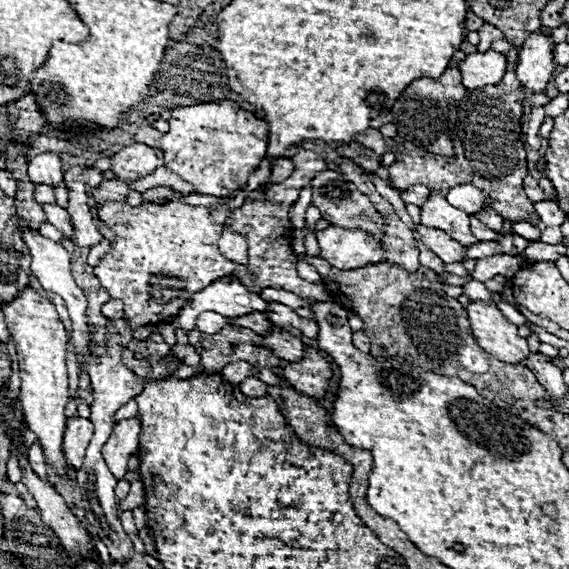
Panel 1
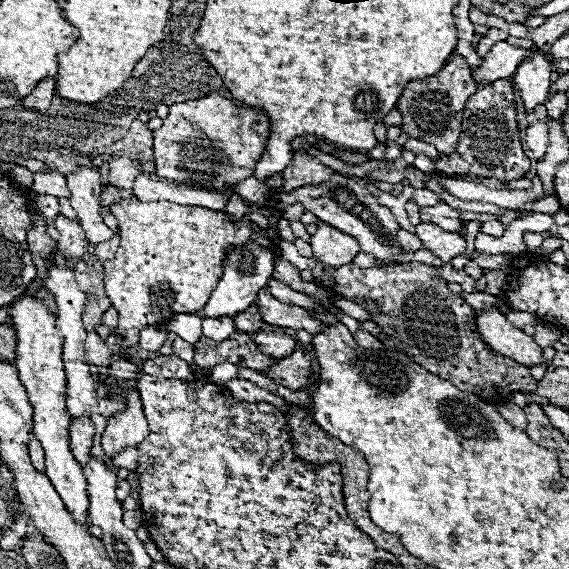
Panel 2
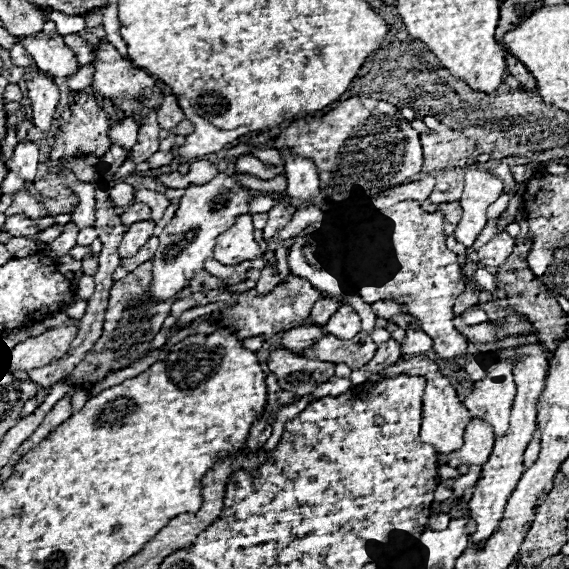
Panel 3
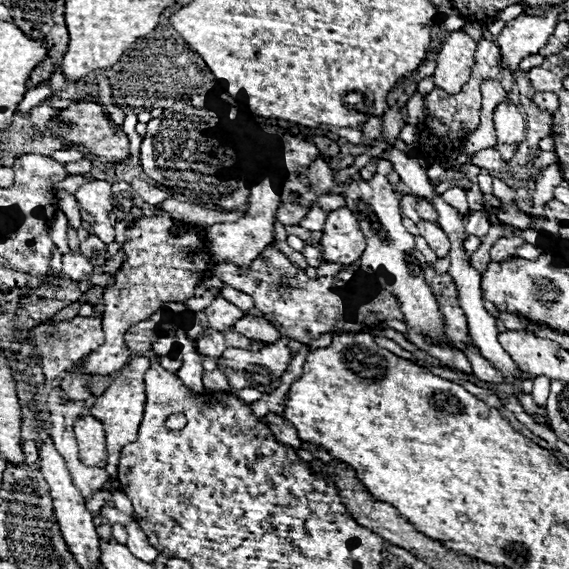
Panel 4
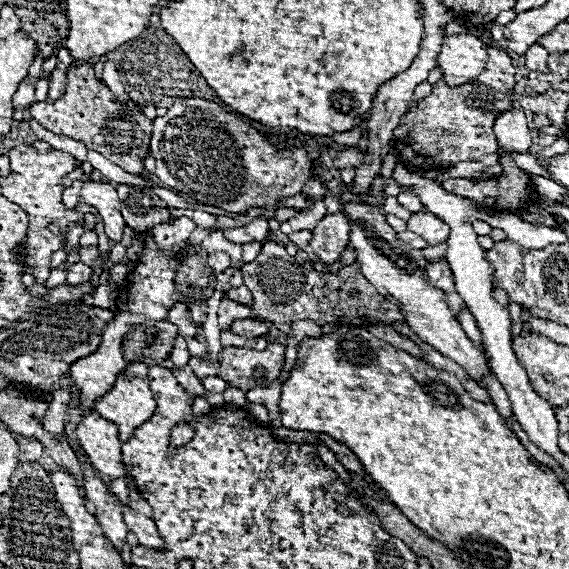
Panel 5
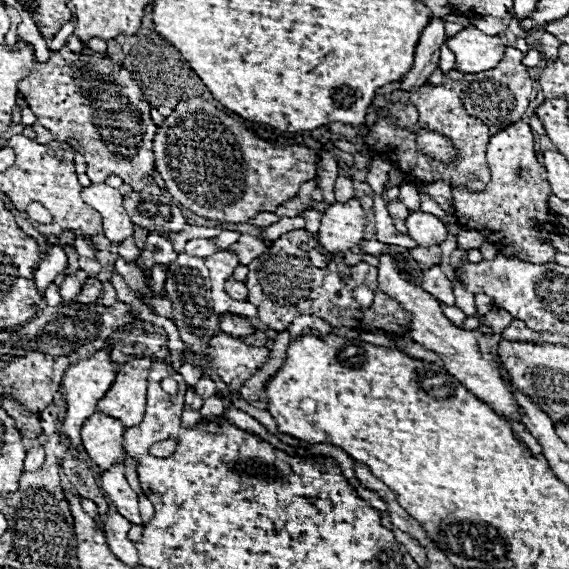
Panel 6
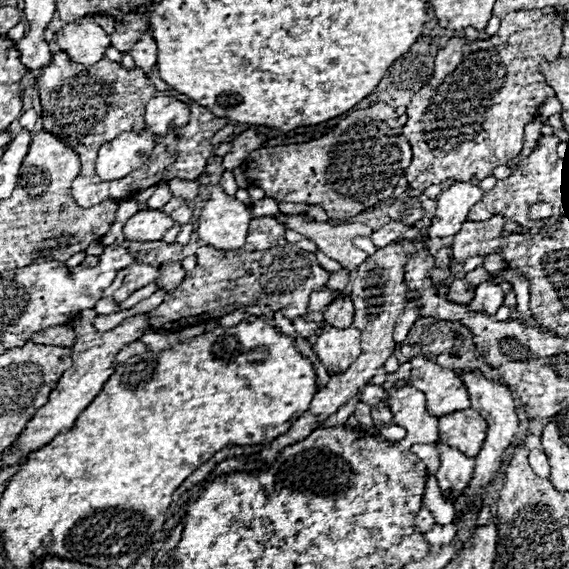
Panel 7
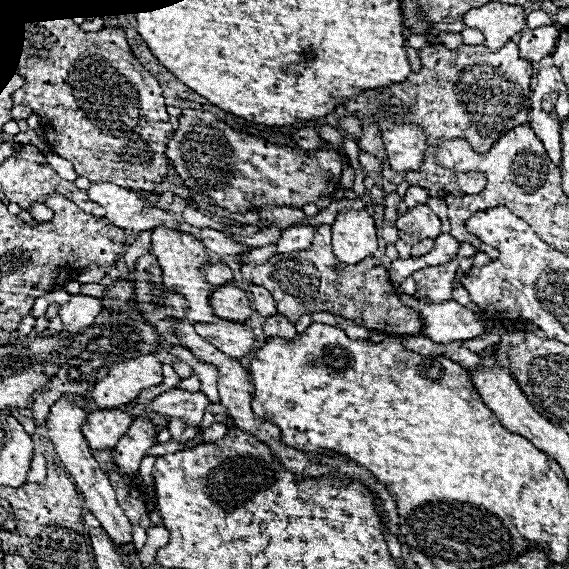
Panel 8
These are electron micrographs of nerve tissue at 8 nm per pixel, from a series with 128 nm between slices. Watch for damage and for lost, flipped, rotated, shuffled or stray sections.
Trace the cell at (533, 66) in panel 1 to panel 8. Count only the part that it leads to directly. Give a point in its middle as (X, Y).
(519, 174)

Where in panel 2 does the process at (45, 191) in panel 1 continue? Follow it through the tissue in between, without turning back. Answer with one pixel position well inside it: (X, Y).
(49, 205)

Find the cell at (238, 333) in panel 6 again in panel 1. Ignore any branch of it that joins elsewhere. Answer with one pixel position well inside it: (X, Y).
(289, 348)

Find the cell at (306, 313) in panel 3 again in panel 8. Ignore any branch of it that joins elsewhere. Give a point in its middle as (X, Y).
(315, 283)

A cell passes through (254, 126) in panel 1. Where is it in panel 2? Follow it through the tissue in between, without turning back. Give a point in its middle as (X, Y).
(212, 138)

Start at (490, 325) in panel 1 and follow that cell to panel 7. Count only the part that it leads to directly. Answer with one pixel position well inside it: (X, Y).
(3, 390)

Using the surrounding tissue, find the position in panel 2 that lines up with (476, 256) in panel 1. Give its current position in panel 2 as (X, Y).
(477, 255)

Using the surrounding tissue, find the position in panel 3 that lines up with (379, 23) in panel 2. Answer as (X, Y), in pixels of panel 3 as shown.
(189, 23)

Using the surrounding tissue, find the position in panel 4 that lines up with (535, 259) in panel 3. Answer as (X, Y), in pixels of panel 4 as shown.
(36, 266)

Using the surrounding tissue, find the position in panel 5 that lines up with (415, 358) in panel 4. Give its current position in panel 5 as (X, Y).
(415, 351)

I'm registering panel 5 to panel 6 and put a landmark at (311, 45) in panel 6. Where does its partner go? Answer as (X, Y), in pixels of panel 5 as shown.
(308, 45)

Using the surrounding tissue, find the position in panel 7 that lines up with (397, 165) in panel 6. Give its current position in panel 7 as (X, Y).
(171, 168)

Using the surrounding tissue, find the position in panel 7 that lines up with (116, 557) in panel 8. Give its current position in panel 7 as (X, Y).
(464, 556)

